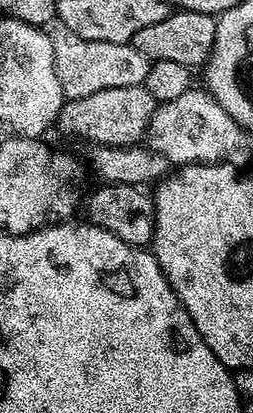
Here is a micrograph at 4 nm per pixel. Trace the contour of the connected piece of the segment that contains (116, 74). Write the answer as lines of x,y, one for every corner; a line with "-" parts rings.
56,17
48,24
48,34
52,41
56,77
60,77
60,89
66,99
88,97
91,93
100,93
100,89
124,89
124,85
145,84
151,60
136,50
133,42
88,41
76,37
76,33

